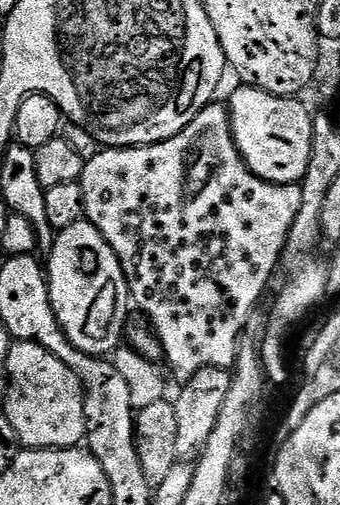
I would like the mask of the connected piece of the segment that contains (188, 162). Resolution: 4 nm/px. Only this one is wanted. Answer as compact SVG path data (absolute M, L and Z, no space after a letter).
M211 102L207 108L200 110L180 134L162 140L158 144L144 144L140 148L102 148L94 157L87 159L82 165L81 185L84 190L84 210L86 219L92 226L100 230L100 234L112 246L116 258L126 275L130 287L130 299L143 317L148 318L153 334L162 344L162 355L165 362L170 363L178 382L185 382L196 374L196 370L205 368L233 369L237 362L238 346L246 331L246 324L255 315L254 307L258 299L266 292L270 279L280 268L282 251L286 245L288 234L292 230L292 222L296 222L296 214L302 205L302 186L297 184L269 184L261 180L250 167L242 161L241 154L234 141L234 131L230 125L230 110L225 103Z

